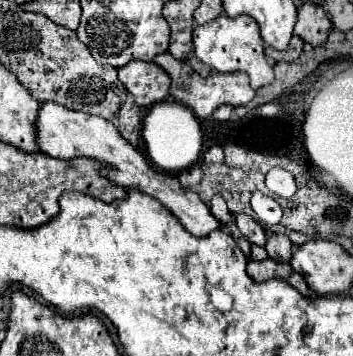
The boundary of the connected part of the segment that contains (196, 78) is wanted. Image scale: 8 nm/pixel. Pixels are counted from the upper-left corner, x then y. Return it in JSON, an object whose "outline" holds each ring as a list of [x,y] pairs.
{"outline":[[[164,52],[164,54],[158,54],[158,58],[154,58],[154,62],[158,66],[162,66],[170,78],[172,78],[172,88],[170,88],[170,94],[184,106],[188,106],[196,118],[204,120],[208,116],[212,116],[212,112],[222,106],[222,104],[230,104],[230,106],[242,106],[242,104],[248,104],[252,98],[254,98],[254,90],[250,88],[250,82],[246,78],[246,74],[242,72],[234,72],[234,74],[216,74],[216,72],[210,72],[208,78],[202,78],[198,72],[190,70],[190,66],[186,62],[180,62],[176,60],[170,52]]]}

